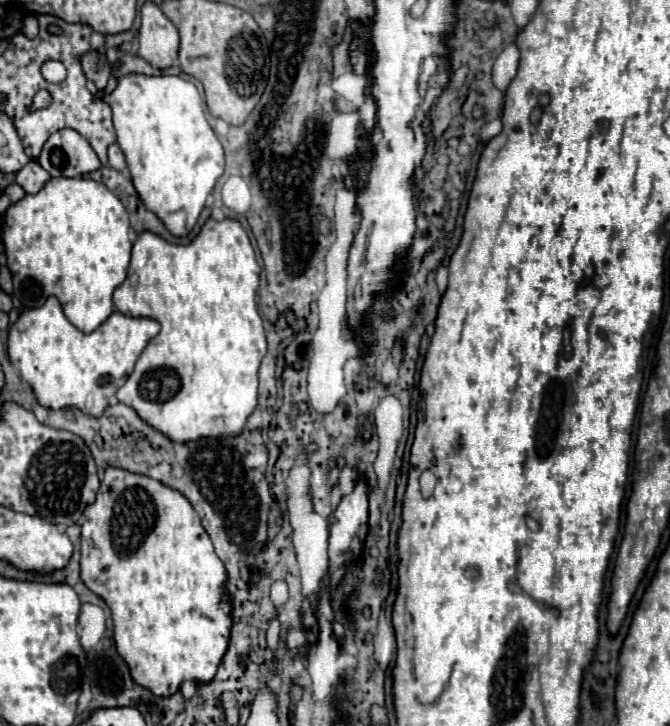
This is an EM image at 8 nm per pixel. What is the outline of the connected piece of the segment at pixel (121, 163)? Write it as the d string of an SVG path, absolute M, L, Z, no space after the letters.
M112 144L112 146L108 148L108 158L110 158L110 166L112 166L112 168L116 168L116 170L120 170L120 172L126 168L126 158L124 158L124 152L120 150L118 144Z

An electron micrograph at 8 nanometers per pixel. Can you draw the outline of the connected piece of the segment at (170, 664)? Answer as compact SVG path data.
M108 468L104 472L104 480L100 484L100 490L96 494L96 502L88 506L84 512L82 520L82 560L80 560L80 576L86 588L90 588L94 594L98 594L110 608L112 620L114 620L114 642L118 654L126 660L132 680L140 684L142 688L150 690L156 696L172 696L180 690L182 682L192 680L196 684L208 684L214 680L218 666L222 664L224 654L228 652L230 646L230 630L232 630L232 600L226 592L226 582L228 582L228 572L224 568L224 562L216 556L214 546L206 534L206 530L200 524L200 518L196 510L192 510L192 504L176 490L152 480L144 478L140 474L132 474L126 470L116 470Z

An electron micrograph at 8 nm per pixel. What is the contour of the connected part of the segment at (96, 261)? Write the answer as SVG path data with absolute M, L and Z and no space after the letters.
M50 178L38 194L26 194L6 210L2 232L6 258L14 280L14 296L26 308L40 308L48 296L56 296L66 318L84 334L94 332L114 312L112 294L126 280L132 240L130 218L120 198L104 184L90 178Z

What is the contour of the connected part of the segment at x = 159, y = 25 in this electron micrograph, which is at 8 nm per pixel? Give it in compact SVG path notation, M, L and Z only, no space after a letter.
M146 2L140 10L142 26L138 32L138 56L144 58L154 68L168 68L178 58L180 50L180 38L176 26L162 14L162 10Z

